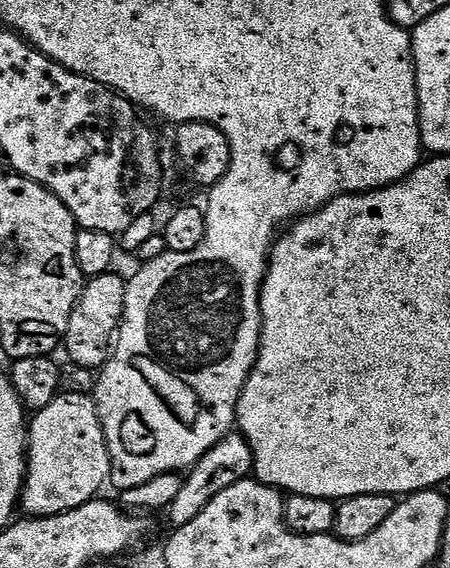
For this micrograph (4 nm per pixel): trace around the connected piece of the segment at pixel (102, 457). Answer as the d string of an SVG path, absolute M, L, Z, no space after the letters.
M59 393L57 398L52 400L52 404L48 404L48 408L37 411L29 419L28 422L28 449L26 451L26 485L22 487L22 496L20 499L21 509L25 511L31 518L47 518L48 516L56 516L68 512L72 508L80 508L80 504L88 504L95 501L99 497L98 494L102 490L102 485L107 485L110 482L110 453L108 452L108 444L106 437L102 431L102 421L98 415L98 409L94 403L93 397L90 394L64 394Z

